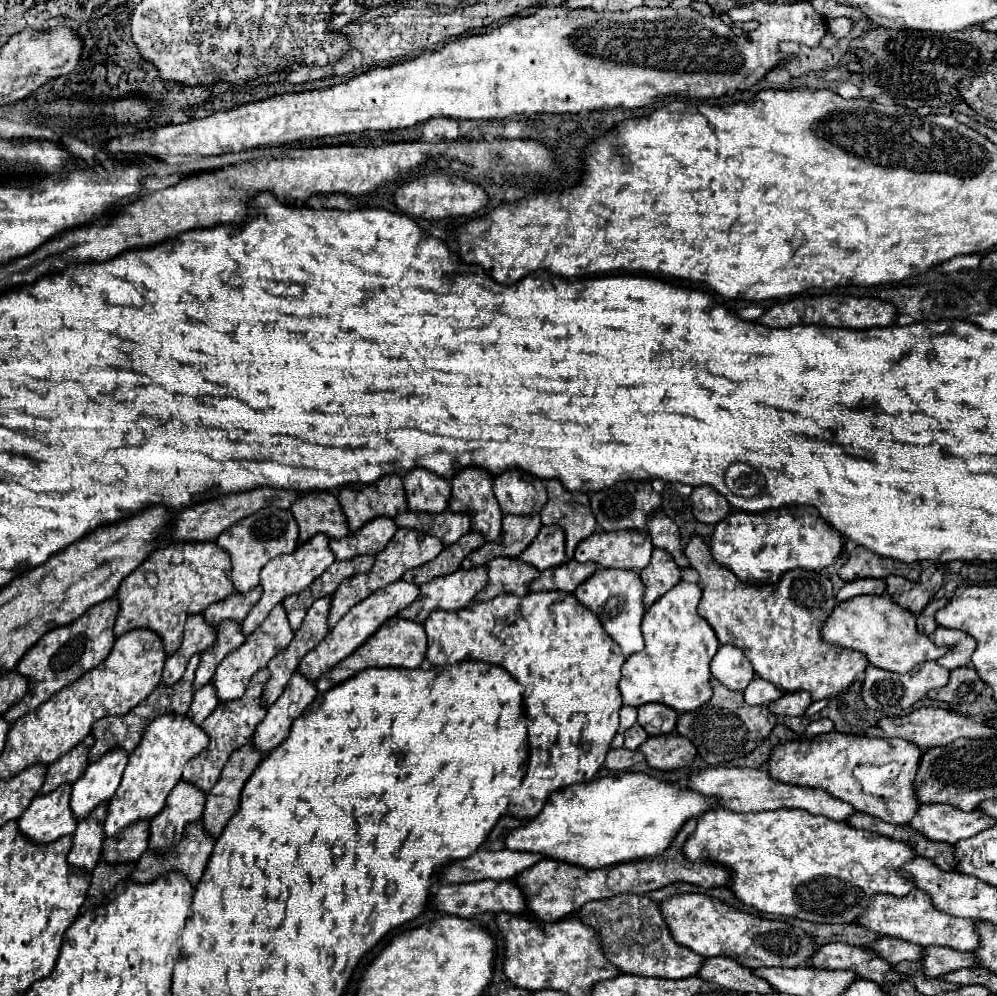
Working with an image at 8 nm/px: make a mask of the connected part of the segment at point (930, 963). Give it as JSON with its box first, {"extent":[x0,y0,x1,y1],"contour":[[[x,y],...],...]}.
{"extent":[921,946,975,978],"contour":[[[931,946],[931,948],[923,948],[921,964],[923,964],[925,976],[939,978],[939,976],[959,970],[959,968],[973,968],[975,956],[971,952],[955,952],[953,948]]]}

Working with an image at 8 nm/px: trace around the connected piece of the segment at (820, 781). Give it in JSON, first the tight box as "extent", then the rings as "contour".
{"extent":[767,732,921,824],"contour":[[[829,732],[807,740],[779,742],[769,754],[767,772],[777,782],[793,786],[821,788],[833,798],[851,804],[855,810],[881,818],[889,824],[907,824],[919,810],[913,780],[921,750],[907,740],[861,738],[853,734]]]}

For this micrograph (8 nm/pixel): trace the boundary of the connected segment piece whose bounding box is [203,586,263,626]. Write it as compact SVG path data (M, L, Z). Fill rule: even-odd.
M261 586L253 588L253 590L247 592L247 594L233 592L233 594L227 596L225 600L211 604L211 606L203 612L203 616L205 616L205 620L207 620L211 626L217 626L219 622L229 620L229 618L231 618L231 620L237 620L237 622L243 622L245 616L249 614L249 610L253 608L253 604L261 598L261 592L263 592Z

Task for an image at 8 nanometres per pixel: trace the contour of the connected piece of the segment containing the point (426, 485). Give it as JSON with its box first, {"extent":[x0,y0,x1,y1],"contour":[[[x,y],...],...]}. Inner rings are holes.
{"extent":[403,468,451,512],"contour":[[[413,468],[403,476],[403,482],[409,510],[443,512],[447,508],[451,484],[435,472],[427,472],[425,468]]]}

